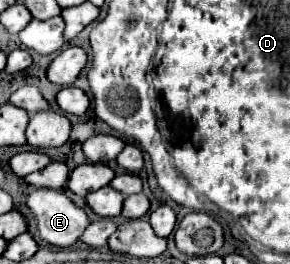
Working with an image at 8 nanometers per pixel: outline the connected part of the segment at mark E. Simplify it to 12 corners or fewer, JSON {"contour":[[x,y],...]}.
{"contour":[[37,189],[27,207],[53,247],[73,247],[91,219],[61,189]]}

